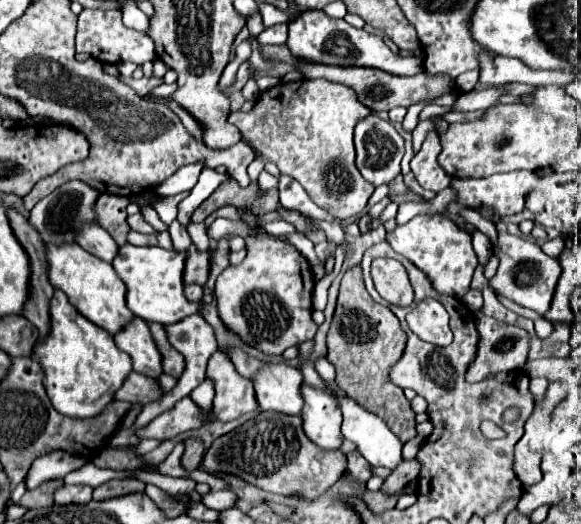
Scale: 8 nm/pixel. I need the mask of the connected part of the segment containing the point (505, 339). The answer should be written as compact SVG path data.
M478 314L476 328L482 338L480 338L480 348L478 348L476 360L472 362L472 368L468 370L468 376L466 376L468 382L480 382L490 374L524 368L524 364L528 360L528 350L530 350L530 334L524 328L512 326L512 324L496 324L492 318L488 318L484 314Z

